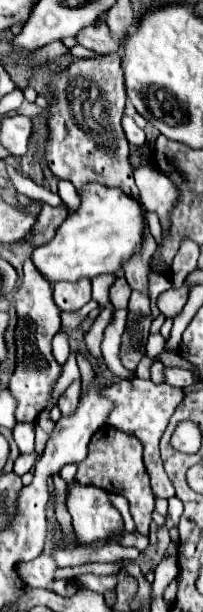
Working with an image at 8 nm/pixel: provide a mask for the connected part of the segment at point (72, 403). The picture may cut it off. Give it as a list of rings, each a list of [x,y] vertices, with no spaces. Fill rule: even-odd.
[[[74,380],[74,382],[66,388],[66,392],[58,398],[58,406],[60,406],[60,410],[62,410],[62,416],[68,416],[68,414],[76,408],[76,402],[78,402],[78,398],[80,398],[80,390],[82,390],[80,380]]]

